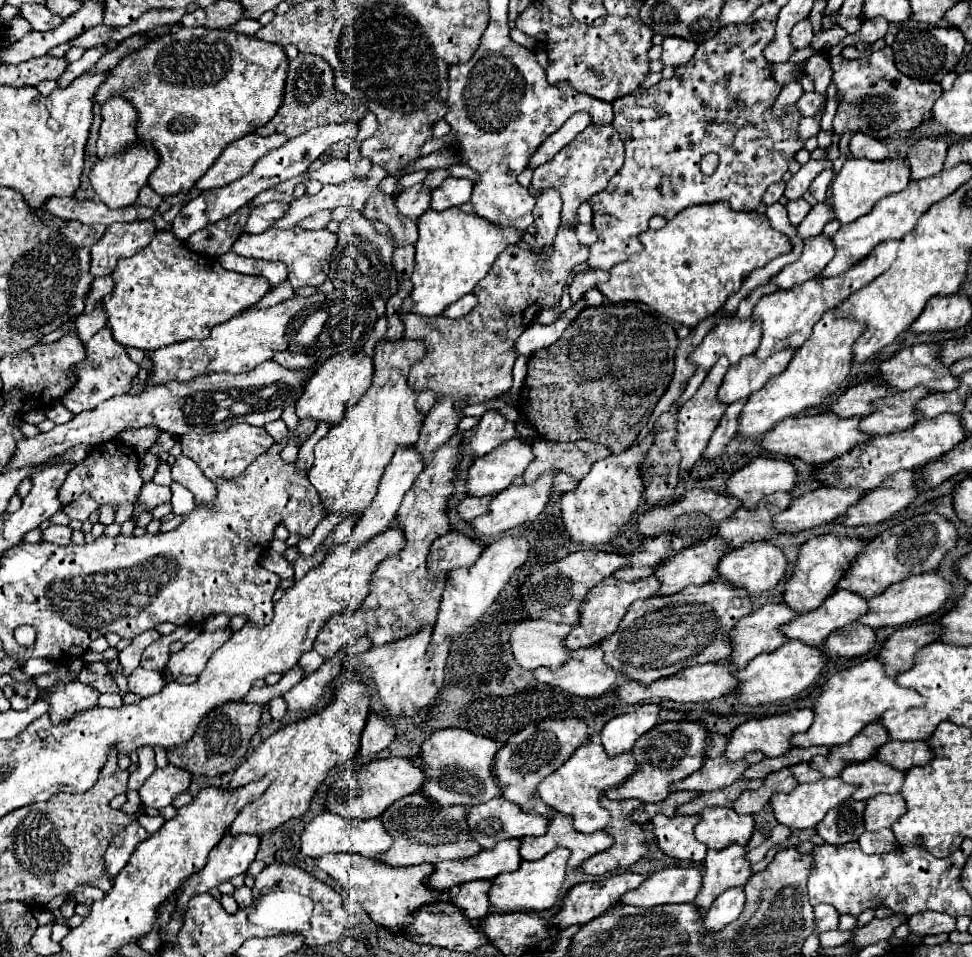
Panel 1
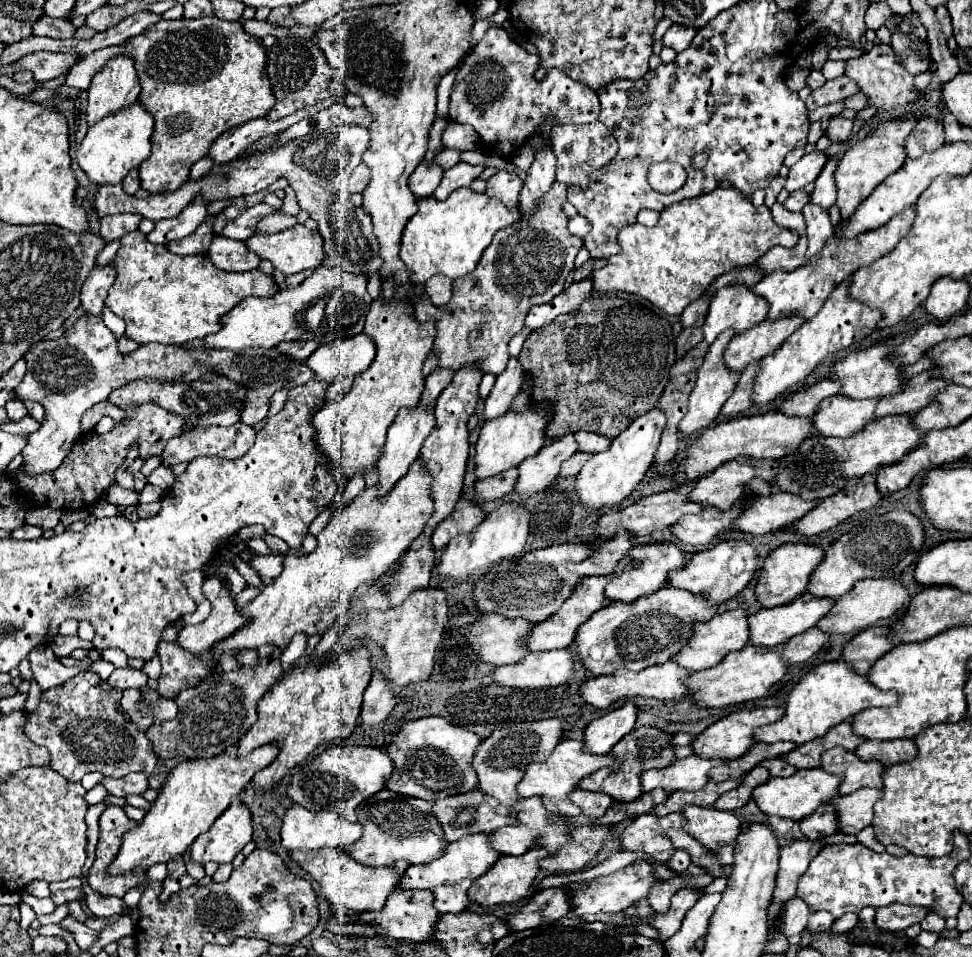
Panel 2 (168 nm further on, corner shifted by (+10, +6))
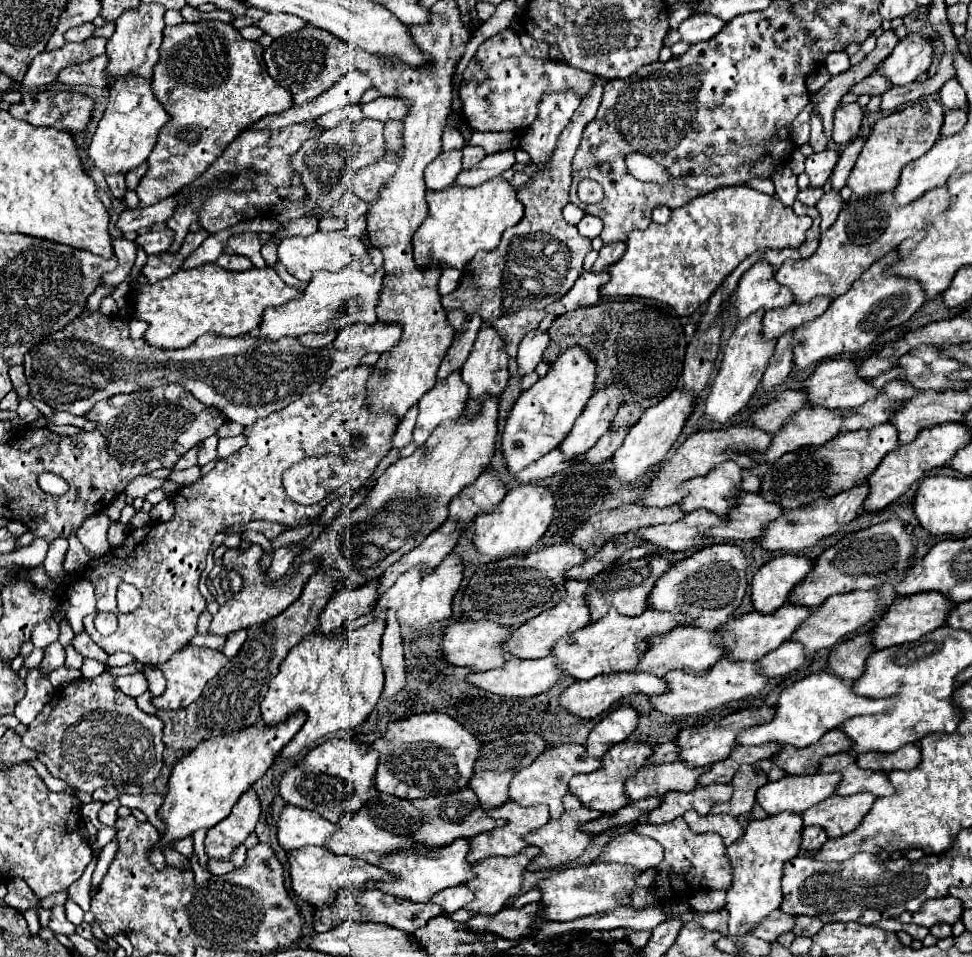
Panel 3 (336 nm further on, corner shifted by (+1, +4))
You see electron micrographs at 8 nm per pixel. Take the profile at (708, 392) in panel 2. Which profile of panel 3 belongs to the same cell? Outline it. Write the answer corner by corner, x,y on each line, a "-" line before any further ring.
749,315
735,327
731,333
725,349
723,349
723,359
719,365
719,371
715,375
715,381
711,385
711,393
705,401
705,413
703,417
713,423
727,423
729,417
733,417
737,411
741,411
751,395
755,393
755,387
763,375
763,367
767,367
767,359
771,357
771,351
775,349
775,343
763,343
759,339
761,335
761,319
763,315

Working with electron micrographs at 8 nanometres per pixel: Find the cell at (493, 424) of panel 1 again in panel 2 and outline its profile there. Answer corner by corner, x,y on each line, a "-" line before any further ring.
510,357
506,371
502,371
498,375
492,393
488,395
488,399
484,403
486,421
496,419
496,417
500,417
508,411
512,399
516,397
516,393
522,387
522,381
524,381
524,369
522,369
522,365
518,363
516,357

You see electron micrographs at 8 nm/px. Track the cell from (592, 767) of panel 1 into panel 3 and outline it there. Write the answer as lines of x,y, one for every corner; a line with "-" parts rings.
557,745
557,747
549,747
529,767
525,767
523,771
519,771
513,777
509,793
511,793
511,799
517,801
523,807
531,807
535,803
547,805
549,811
551,811
551,817
559,819
559,815
563,815
563,797
569,793
571,777
581,775
581,773
593,773
593,771
597,771
601,767
603,767
601,759
587,757
583,745

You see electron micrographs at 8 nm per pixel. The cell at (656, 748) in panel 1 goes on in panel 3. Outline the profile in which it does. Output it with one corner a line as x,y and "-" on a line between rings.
643,741
617,743
615,747
611,747
611,751
607,751
607,755
603,755
603,767
591,775
575,775
575,779
571,779
569,783
569,791
577,795
585,807
591,807
603,813
615,813
623,809
629,801
629,797
625,795
625,781
631,775
635,775
637,769
643,767
651,755
653,755
653,745
649,743
643,743

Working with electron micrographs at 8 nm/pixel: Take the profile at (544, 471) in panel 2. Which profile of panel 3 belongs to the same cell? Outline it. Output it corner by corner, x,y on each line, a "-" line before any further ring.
617,387
597,391
589,399
579,419
575,421
567,439
559,445
561,453
567,459
577,459
579,455
585,455
585,451
589,451
609,431
611,419
615,417
619,403
621,403
621,391

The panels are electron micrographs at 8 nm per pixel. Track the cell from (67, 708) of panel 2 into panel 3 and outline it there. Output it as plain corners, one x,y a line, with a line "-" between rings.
107,671
95,679
77,679
69,687
61,689
35,717
29,731
23,735
23,743
37,751
39,761
51,771
53,777
63,779
69,787
93,793
97,787
125,787
145,785
159,777
163,769
163,721
155,715
147,715
137,709
133,697
115,687
115,677

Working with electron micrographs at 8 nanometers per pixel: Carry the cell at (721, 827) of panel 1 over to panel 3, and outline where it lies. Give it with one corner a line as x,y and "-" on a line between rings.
687,811
683,815
683,819
697,833
717,833
717,835
721,835
725,845
731,845
745,831
741,827
741,823
737,821
737,817
731,817
727,813
721,813
721,815
699,815
695,811

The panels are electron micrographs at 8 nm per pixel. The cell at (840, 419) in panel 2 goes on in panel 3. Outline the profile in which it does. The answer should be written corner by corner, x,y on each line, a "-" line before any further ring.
807,405
799,415
795,415
795,419
791,419
791,423
787,423
787,427
775,433
771,447
763,455
753,455
753,459
773,463
789,451
823,445
841,433
843,419
845,415
841,409
829,411
821,405

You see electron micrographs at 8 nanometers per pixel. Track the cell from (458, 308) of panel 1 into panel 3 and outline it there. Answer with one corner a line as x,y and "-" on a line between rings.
445,267
439,279
439,295
449,295
459,285
459,277
461,277
461,271

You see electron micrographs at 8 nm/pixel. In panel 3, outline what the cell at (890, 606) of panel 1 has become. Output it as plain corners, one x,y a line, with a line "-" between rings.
869,589
869,591
851,591
851,593
843,593
843,595
833,595
831,599
827,599
821,607
817,607
813,611
813,615
809,619
805,619
799,627
799,631
795,631
791,635
791,639
799,639
799,643
803,643
807,647
807,653
819,651
821,647
835,647
845,635
857,631
859,627
863,627
865,623
873,621
877,615
877,589

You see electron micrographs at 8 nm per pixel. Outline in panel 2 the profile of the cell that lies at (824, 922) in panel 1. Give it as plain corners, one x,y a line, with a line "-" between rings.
798,897
790,899
786,903
786,909
782,909
782,921
778,925
782,925
782,929
778,929
780,935
798,935
804,931
806,923
808,923
808,917
810,917
810,909
804,901
800,901

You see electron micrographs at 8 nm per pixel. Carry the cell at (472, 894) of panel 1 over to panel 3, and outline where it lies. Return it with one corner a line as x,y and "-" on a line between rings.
459,885
459,887
449,887
447,891
439,891
439,895
435,895
431,901
439,903
443,911
451,915
463,909
467,903
471,903
471,899
473,899
473,891
467,885

